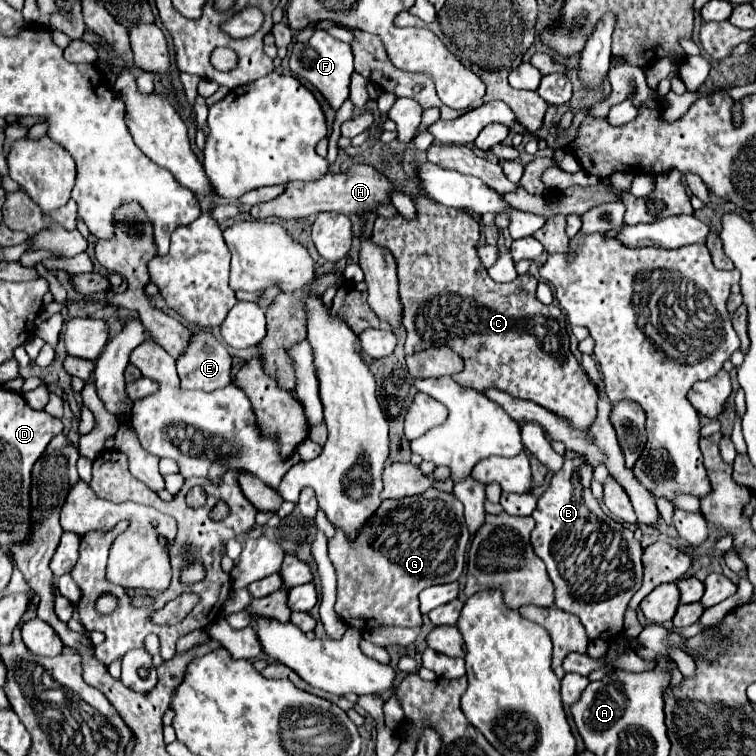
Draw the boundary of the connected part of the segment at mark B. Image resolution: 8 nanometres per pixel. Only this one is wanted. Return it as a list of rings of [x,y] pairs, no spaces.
[[[576,455],[564,459],[562,469],[554,473],[550,487],[540,495],[532,513],[536,521],[532,547],[548,567],[548,575],[556,589],[554,605],[578,615],[590,641],[604,639],[612,643],[624,629],[628,601],[640,589],[642,545],[634,539],[630,529],[606,517],[590,493],[592,473],[594,467],[584,457]]]

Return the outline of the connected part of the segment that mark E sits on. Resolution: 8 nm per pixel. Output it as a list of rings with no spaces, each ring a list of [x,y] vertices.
[[[196,331],[176,363],[180,389],[216,391],[232,381],[232,357],[226,345],[214,339],[210,331]]]

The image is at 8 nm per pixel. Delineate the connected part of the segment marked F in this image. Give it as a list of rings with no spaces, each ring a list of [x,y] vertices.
[[[314,31],[314,35],[306,43],[294,43],[292,53],[290,53],[290,69],[292,73],[308,79],[324,97],[326,101],[334,107],[340,109],[340,105],[348,99],[348,85],[350,85],[350,75],[354,73],[352,65],[352,47],[348,43],[342,43],[328,35],[326,31]]]

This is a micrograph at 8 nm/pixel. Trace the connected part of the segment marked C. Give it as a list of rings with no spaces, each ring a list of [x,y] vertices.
[[[418,197],[414,199],[416,203],[416,209],[418,209],[418,219],[410,221],[410,219],[404,219],[404,217],[396,217],[396,219],[384,219],[384,217],[378,217],[376,223],[374,223],[374,231],[372,231],[372,243],[374,245],[384,245],[388,247],[388,251],[394,255],[396,259],[396,267],[398,267],[398,279],[400,279],[400,299],[402,299],[402,305],[404,305],[404,329],[406,329],[406,355],[414,355],[418,351],[424,351],[424,349],[430,349],[430,347],[450,347],[454,349],[462,359],[464,359],[464,371],[458,373],[452,378],[458,381],[460,385],[464,387],[474,387],[474,389],[500,389],[500,391],[506,391],[514,397],[520,397],[520,399],[530,399],[530,401],[536,401],[538,405],[558,413],[560,417],[566,417],[574,427],[578,429],[584,429],[588,427],[594,417],[596,417],[596,401],[598,401],[598,393],[596,393],[596,385],[588,379],[588,375],[584,373],[582,365],[576,361],[576,357],[570,353],[570,347],[568,347],[568,333],[566,333],[566,317],[564,313],[556,307],[556,305],[544,305],[538,301],[536,297],[536,287],[538,287],[538,279],[532,277],[530,273],[526,275],[518,275],[512,283],[496,283],[486,267],[482,265],[480,257],[478,257],[478,239],[480,239],[480,225],[478,221],[468,213],[468,211],[462,211],[462,209],[452,209],[452,207],[444,207],[428,197]]]

